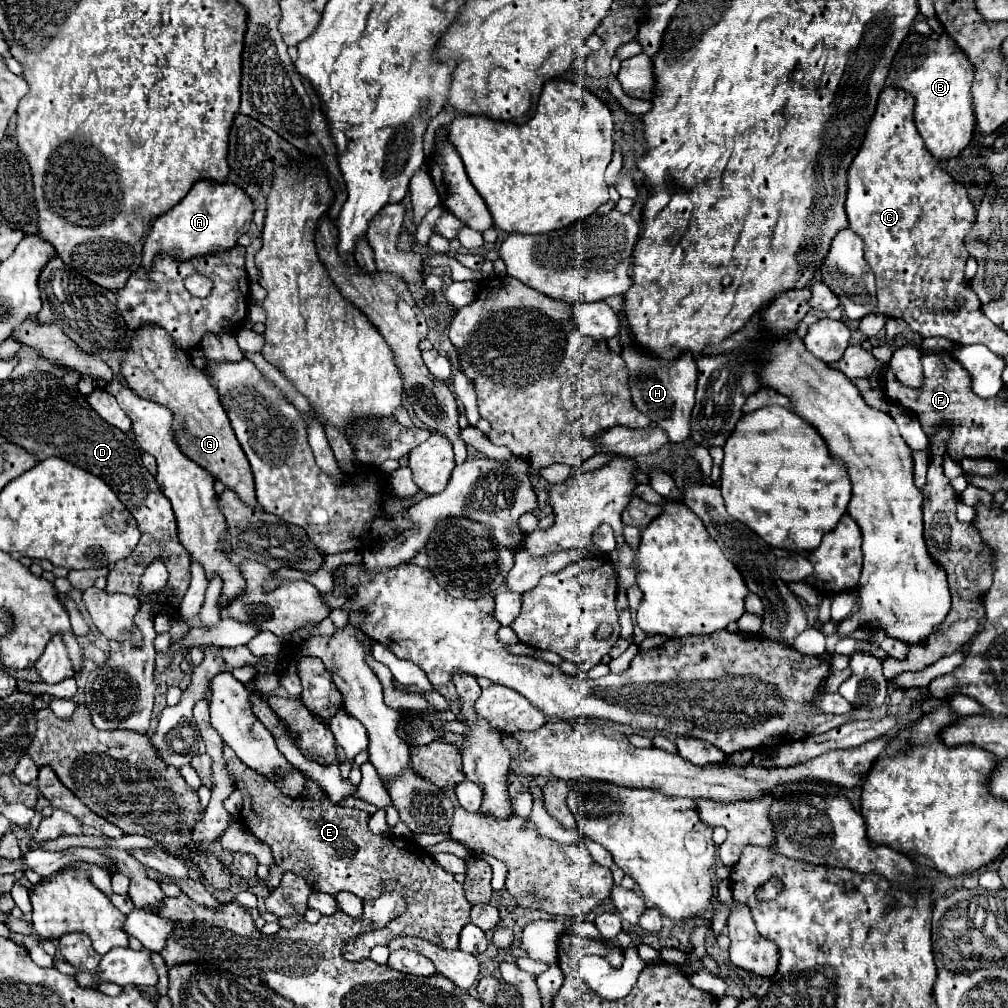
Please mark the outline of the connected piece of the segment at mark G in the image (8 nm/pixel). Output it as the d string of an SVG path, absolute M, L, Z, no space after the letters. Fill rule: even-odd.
M153 326L139 328L135 332L135 338L131 340L131 352L123 360L121 374L135 394L153 400L173 412L175 440L193 462L209 470L227 488L235 490L245 504L261 508L255 500L253 474L249 462L237 438L233 436L233 428L229 424L227 412L219 402L217 390L211 386L205 372L197 370L191 364L191 356L187 356L173 344L171 336L165 334L165 330Z

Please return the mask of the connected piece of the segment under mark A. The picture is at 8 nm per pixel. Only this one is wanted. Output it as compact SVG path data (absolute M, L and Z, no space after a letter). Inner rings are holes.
M199 180L175 208L155 220L143 246L141 268L149 270L153 266L153 258L161 254L169 254L175 260L185 262L189 258L225 252L237 244L251 220L253 204L239 186L229 182L217 184L211 180Z

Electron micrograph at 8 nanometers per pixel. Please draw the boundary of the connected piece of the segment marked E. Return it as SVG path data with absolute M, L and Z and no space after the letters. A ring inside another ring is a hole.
M229 746L223 748L223 758L233 786L243 794L243 826L273 850L275 862L269 868L269 876L261 880L265 888L275 890L285 872L293 872L303 876L311 890L331 896L337 896L339 892L375 896L377 884L383 880L397 880L407 890L407 912L391 920L385 930L359 934L345 948L347 960L363 960L369 956L373 946L389 944L397 936L417 936L431 944L439 944L445 950L459 948L459 932L471 922L471 904L463 896L463 886L453 878L453 874L445 872L437 862L433 862L425 848L419 846L417 850L417 844L411 838L403 840L397 836L375 836L367 826L371 818L369 812L333 804L323 788L309 776L305 776L303 794L299 798L291 798L281 792L275 780L249 770Z

